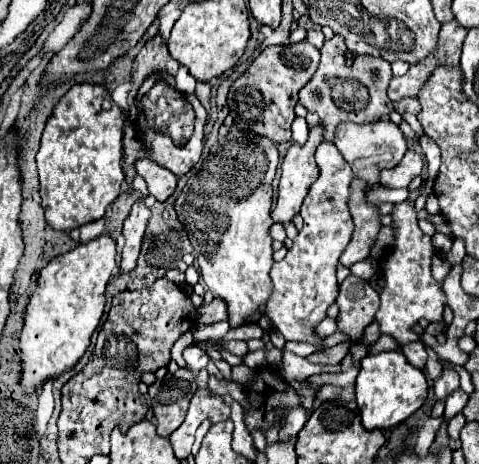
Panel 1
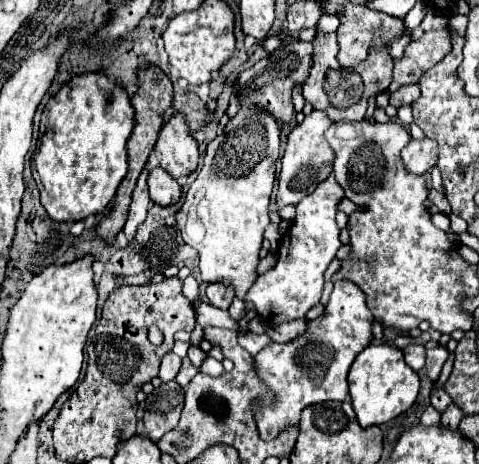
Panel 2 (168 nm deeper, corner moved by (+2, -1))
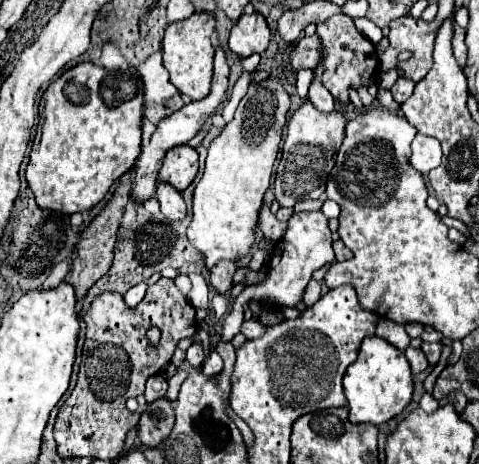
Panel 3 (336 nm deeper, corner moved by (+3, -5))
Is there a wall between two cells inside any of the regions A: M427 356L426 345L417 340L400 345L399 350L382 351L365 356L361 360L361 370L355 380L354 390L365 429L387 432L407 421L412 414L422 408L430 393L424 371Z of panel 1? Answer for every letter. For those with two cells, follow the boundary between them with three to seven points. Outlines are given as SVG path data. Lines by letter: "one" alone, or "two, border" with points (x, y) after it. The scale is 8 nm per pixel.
A: two, border (399, 349), (414, 367), (423, 370)

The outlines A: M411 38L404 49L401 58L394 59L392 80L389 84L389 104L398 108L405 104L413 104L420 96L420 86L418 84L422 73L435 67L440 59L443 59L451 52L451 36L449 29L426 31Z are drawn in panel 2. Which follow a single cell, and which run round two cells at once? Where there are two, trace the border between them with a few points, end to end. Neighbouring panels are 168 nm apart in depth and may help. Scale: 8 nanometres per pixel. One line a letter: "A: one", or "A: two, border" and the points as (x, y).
A: two, border (417, 84), (403, 84), (390, 93)

